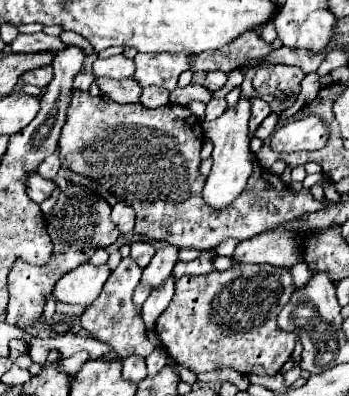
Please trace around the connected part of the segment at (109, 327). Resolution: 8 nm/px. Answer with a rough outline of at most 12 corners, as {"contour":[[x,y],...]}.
{"contour":[[125,257],[81,327],[121,359],[149,357],[133,291],[141,269]]}

